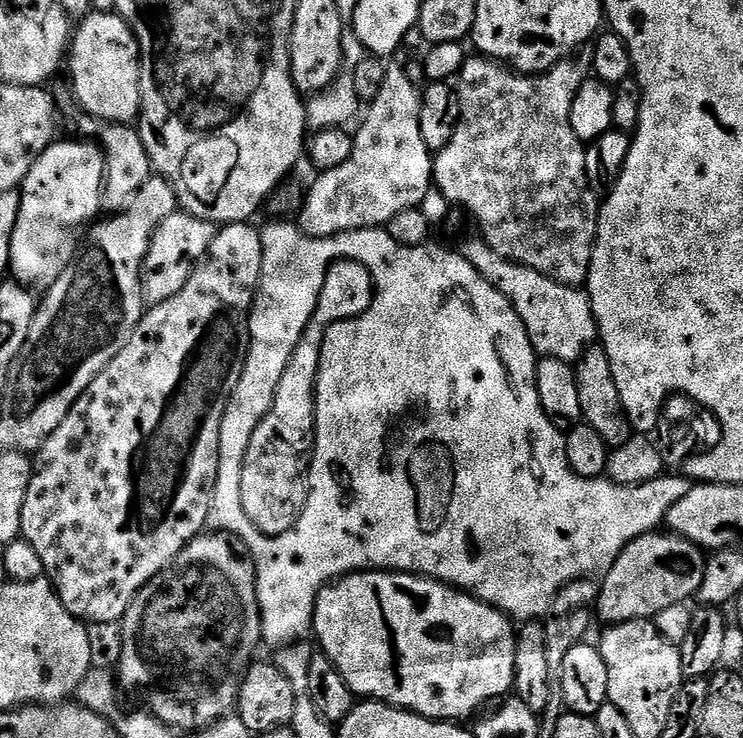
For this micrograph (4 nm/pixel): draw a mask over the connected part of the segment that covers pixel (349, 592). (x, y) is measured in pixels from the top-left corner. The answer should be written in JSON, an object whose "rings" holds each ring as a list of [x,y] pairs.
{"rings":[[[365,570],[354,572],[351,576],[342,576],[317,594],[316,609],[312,615],[312,632],[320,639],[319,651],[328,656],[330,662],[334,662],[338,674],[342,674],[342,678],[348,689],[352,691],[353,697],[364,700],[379,700],[382,704],[391,704],[393,708],[404,708],[407,712],[425,716],[427,720],[468,722],[464,720],[470,719],[469,721],[471,721],[477,715],[475,712],[483,704],[507,697],[513,691],[516,683],[517,629],[514,627],[513,621],[505,612],[500,612],[494,606],[482,602],[468,592],[461,592],[460,589],[445,584],[443,580],[406,572],[385,572],[383,570]]]}

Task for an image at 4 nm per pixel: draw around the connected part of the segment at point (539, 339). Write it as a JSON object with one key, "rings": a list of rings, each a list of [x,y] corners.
{"rings":[[[482,238],[468,240],[458,248],[460,255],[490,282],[518,310],[518,318],[522,318],[522,326],[526,326],[526,334],[530,334],[532,348],[537,357],[558,358],[575,362],[584,357],[585,352],[598,340],[598,329],[592,303],[583,287],[563,284],[554,278],[546,278],[546,274],[538,274],[538,270],[530,270],[530,266],[522,266],[516,260],[507,260],[498,254]]]}

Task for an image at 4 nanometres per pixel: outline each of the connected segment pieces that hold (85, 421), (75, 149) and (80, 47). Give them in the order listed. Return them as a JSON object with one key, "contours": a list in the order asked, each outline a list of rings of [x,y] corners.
{"contours":[[[[252,222],[223,225],[210,242],[210,250],[206,250],[204,259],[196,265],[190,274],[186,286],[174,294],[174,298],[166,298],[166,302],[153,304],[145,311],[138,322],[130,342],[114,354],[110,366],[102,370],[86,386],[82,398],[74,402],[72,409],[62,418],[62,426],[46,438],[39,452],[35,453],[32,465],[30,486],[26,490],[26,502],[22,502],[22,526],[20,535],[30,546],[34,546],[38,558],[42,558],[44,576],[54,586],[58,598],[62,598],[62,606],[70,610],[78,619],[89,626],[95,624],[119,625],[124,619],[126,610],[130,610],[130,602],[142,590],[142,586],[150,583],[160,571],[172,563],[190,541],[205,531],[208,515],[212,509],[212,495],[218,478],[218,442],[222,430],[222,418],[226,414],[226,406],[242,378],[242,370],[248,356],[248,319],[252,304],[255,302],[256,289],[262,274],[262,238],[261,229]]],[[[53,142],[40,155],[38,162],[34,162],[30,174],[26,174],[24,183],[19,189],[22,210],[18,210],[18,226],[14,226],[14,234],[10,242],[10,262],[12,263],[10,272],[19,283],[31,286],[33,289],[47,290],[51,288],[56,279],[72,265],[82,244],[82,233],[102,212],[100,197],[104,195],[106,179],[104,153],[95,143],[80,143],[84,144]]],[[[93,10],[75,25],[66,53],[66,70],[72,79],[72,92],[80,103],[80,112],[95,120],[107,120],[109,124],[131,125],[139,117],[142,102],[142,74],[140,73],[140,43],[132,33],[132,27],[115,11]]]]}

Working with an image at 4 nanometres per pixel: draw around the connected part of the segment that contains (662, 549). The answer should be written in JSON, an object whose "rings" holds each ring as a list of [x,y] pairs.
{"rings":[[[657,530],[639,536],[603,573],[604,585],[599,585],[596,594],[595,615],[604,626],[631,620],[651,621],[662,610],[691,601],[702,586],[707,566],[705,549],[671,531]]]}

